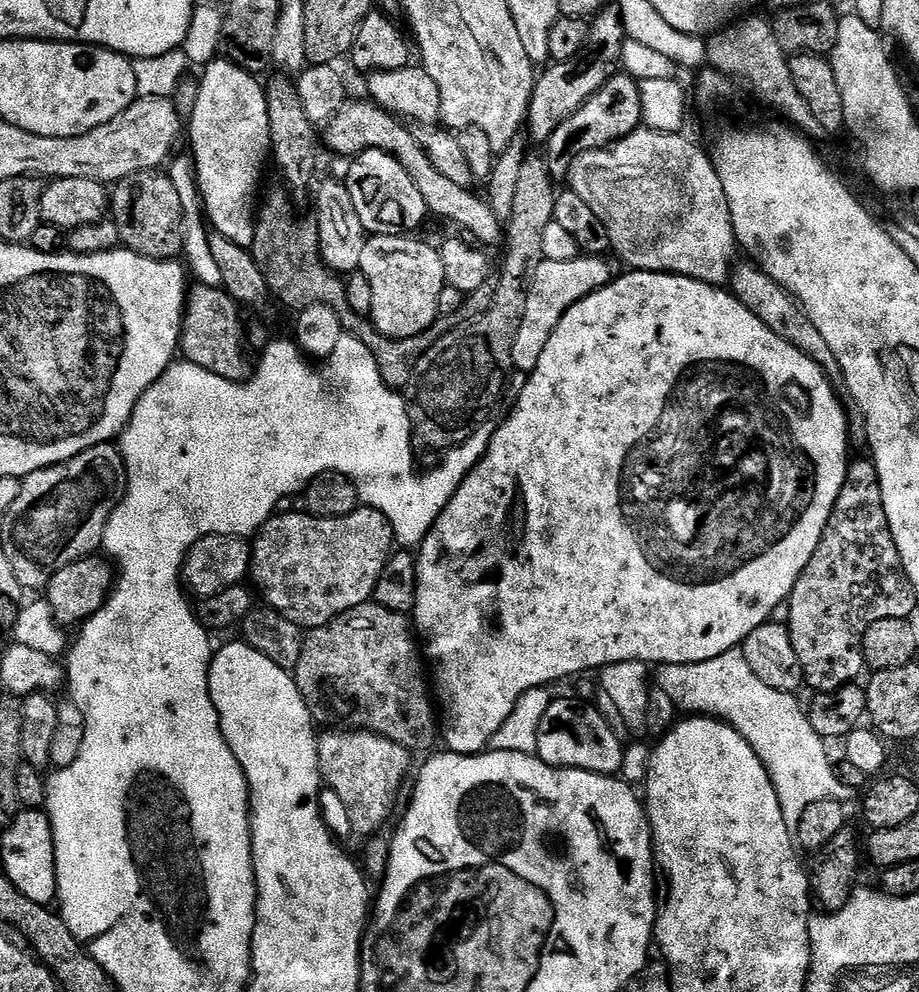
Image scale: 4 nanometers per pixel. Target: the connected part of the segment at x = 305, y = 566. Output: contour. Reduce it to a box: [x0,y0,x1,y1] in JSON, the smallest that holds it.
[250,506,394,630]

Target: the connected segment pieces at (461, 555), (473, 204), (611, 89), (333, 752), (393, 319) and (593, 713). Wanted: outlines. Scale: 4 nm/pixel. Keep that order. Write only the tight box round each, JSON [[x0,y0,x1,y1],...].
[[411,270,850,756],[322,99,502,244],[546,74,643,181],[318,730,413,838],[359,235,446,340],[535,698,626,776]]

